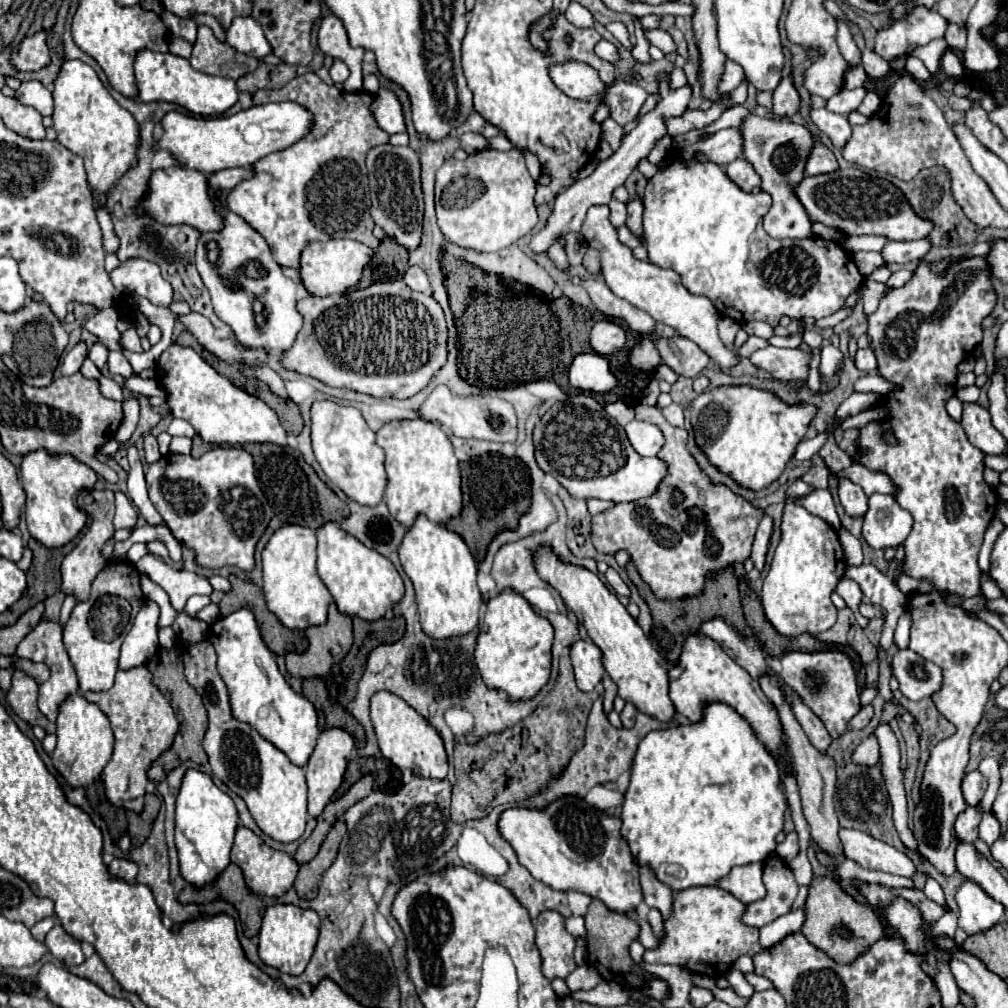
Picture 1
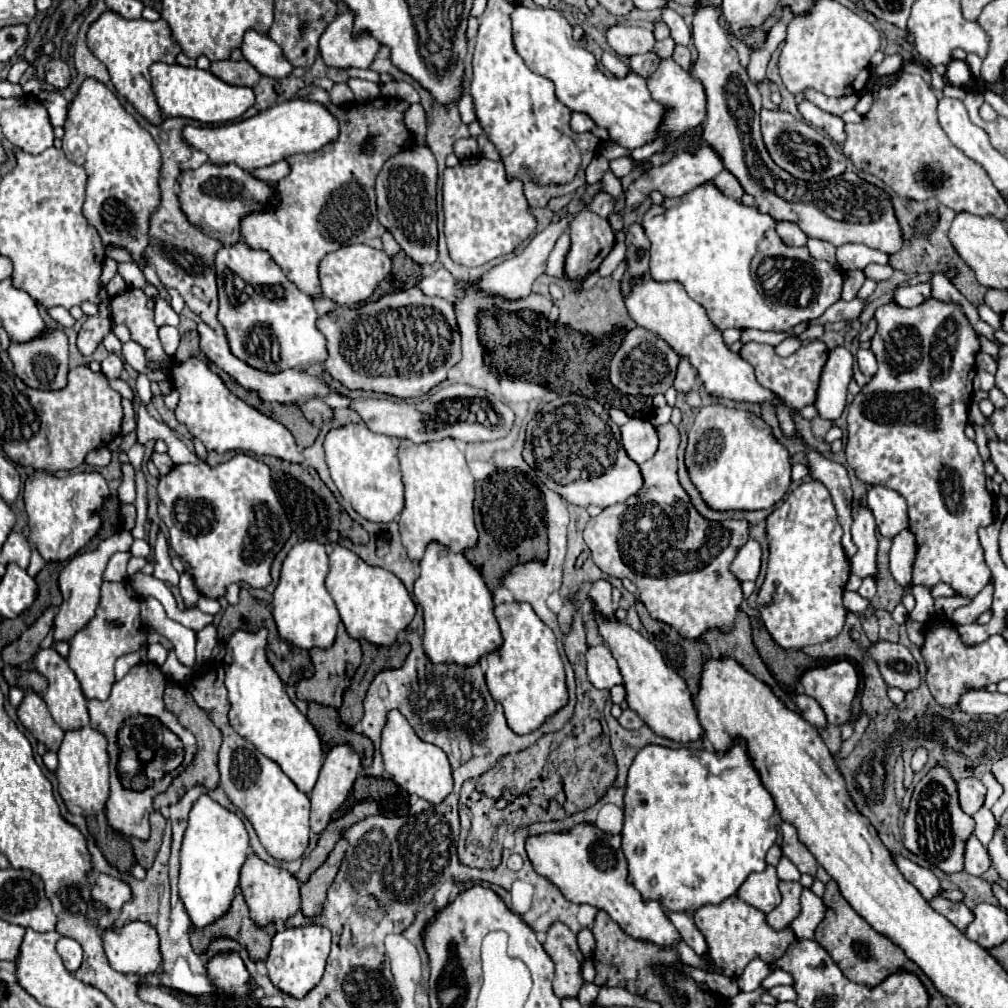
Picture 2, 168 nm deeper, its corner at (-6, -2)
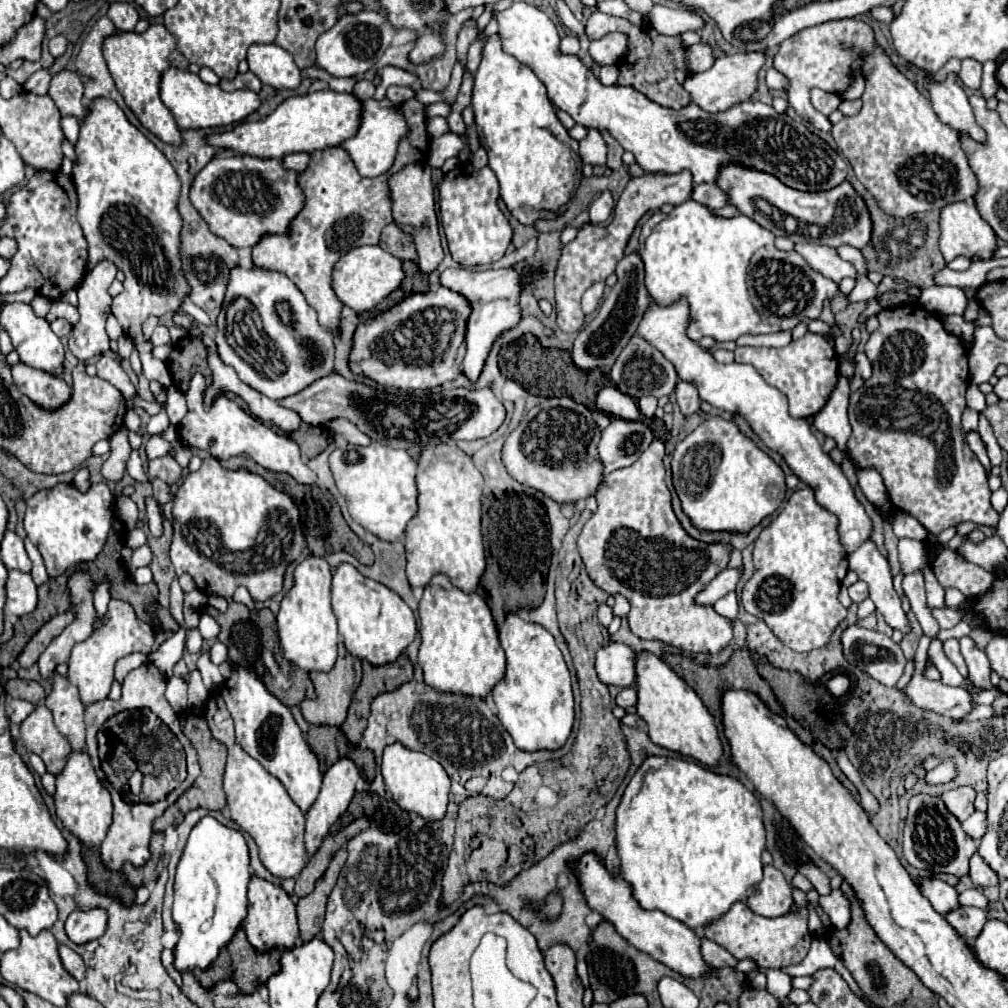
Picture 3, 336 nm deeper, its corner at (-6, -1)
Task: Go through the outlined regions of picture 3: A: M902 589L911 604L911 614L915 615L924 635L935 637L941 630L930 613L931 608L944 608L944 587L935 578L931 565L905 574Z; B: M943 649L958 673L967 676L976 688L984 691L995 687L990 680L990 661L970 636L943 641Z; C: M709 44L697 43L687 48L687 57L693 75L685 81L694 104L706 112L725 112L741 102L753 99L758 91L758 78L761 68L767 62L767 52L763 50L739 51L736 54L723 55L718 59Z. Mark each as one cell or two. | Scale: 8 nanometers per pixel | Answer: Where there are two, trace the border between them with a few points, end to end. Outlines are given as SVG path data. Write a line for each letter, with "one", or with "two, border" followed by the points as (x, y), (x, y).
A: two, border (922, 570), (924, 592), (929, 609)
B: two, border (959, 639), (958, 645), (965, 661), (966, 675)
C: two, border (716, 58), (705, 71), (693, 73)

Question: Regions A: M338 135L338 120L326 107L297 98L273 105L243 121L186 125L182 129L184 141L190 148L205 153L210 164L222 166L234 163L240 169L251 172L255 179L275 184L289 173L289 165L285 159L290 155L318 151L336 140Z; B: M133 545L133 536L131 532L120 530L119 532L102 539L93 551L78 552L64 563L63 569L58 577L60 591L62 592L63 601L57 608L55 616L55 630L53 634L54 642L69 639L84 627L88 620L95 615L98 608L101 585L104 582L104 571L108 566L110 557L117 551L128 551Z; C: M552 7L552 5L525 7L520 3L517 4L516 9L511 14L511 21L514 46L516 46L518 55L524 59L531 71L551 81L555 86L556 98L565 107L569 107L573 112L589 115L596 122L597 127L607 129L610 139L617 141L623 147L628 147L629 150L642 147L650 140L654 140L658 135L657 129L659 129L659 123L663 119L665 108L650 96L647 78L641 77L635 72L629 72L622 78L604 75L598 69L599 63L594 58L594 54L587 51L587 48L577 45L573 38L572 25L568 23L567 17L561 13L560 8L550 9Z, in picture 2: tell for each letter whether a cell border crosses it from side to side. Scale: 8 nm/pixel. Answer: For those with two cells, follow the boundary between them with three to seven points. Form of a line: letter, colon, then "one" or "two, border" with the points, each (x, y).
A: two, border (284, 160), (277, 160), (265, 166), (255, 168), (251, 172)
B: one
C: one

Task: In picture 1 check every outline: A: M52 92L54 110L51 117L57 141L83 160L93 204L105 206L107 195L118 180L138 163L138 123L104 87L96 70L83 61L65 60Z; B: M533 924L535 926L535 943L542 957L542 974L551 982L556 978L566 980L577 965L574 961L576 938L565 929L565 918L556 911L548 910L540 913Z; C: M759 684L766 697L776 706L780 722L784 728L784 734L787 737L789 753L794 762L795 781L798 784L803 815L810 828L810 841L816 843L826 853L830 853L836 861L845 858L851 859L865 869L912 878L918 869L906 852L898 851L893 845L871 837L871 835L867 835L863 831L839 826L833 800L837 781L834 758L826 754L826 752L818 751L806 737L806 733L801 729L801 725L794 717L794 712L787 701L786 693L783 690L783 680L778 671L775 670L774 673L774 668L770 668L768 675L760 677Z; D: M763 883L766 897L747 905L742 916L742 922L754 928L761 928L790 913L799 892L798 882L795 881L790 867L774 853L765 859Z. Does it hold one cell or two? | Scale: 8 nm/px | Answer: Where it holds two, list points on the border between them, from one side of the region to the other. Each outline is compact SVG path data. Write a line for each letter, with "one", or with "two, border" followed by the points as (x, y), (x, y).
A: one
B: one
C: two, border (840, 827), (838, 838), (840, 849), (845, 857)
D: one

